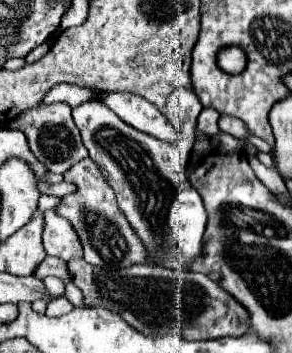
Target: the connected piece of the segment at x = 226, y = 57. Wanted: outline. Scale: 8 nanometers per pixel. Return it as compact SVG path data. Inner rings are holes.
M227 45L227 47L219 49L217 65L219 65L219 69L223 69L229 75L237 75L237 73L241 73L245 69L247 55L245 55L243 49L239 49L235 45Z

